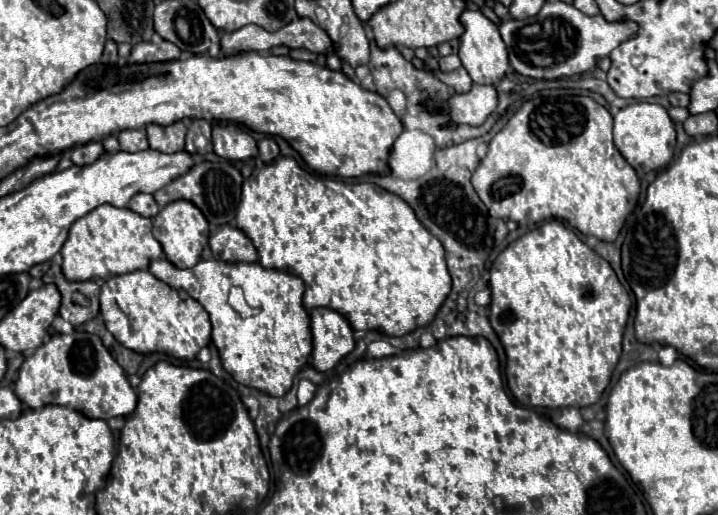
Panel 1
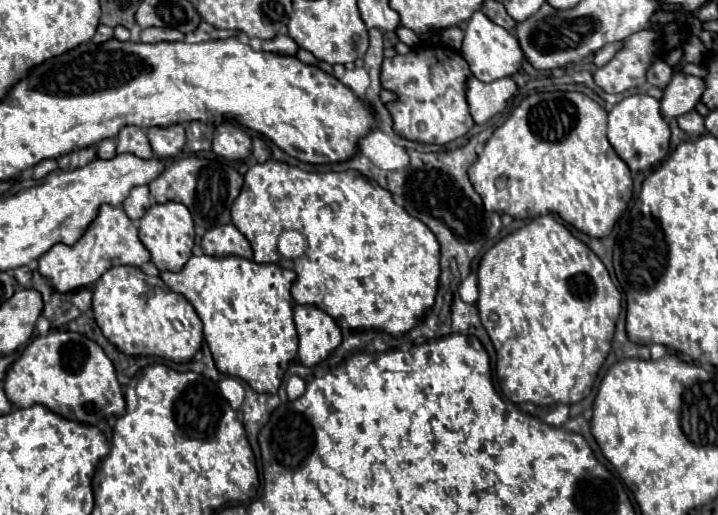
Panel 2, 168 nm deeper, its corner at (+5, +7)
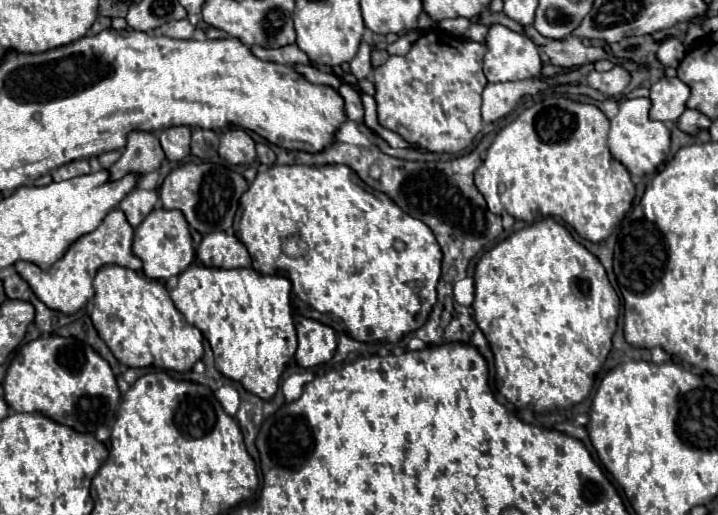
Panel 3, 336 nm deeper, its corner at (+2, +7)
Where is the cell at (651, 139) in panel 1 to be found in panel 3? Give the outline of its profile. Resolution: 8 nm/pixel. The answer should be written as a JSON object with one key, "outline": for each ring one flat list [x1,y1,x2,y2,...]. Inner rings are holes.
{"outline":[[628,99,620,105,618,115,610,121,608,149,610,153,630,171,630,175,650,175,666,161,670,153,670,133,662,121,652,121,648,117,650,99]]}

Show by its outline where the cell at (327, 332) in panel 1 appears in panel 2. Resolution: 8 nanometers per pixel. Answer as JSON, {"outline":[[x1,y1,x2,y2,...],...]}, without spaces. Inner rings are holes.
{"outline":[[295,305,295,327,299,333,299,359,307,367,327,359,343,341,337,323,319,307]]}

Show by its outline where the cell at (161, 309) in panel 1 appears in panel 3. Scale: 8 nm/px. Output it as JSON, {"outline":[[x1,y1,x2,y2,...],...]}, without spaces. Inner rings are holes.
{"outline":[[108,265,94,277,94,309,90,315,100,339,112,355,126,367,158,367,164,371,186,373,202,357,202,333,188,325,174,307,168,289,154,279,140,277,136,271]]}

